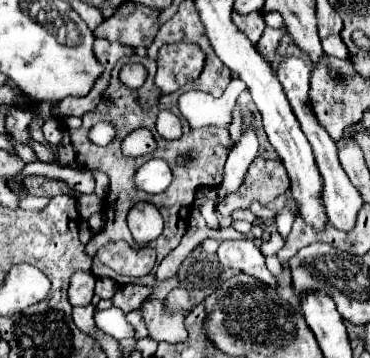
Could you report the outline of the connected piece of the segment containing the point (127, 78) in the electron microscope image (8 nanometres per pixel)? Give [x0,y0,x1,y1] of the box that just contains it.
[119,63,147,89]

